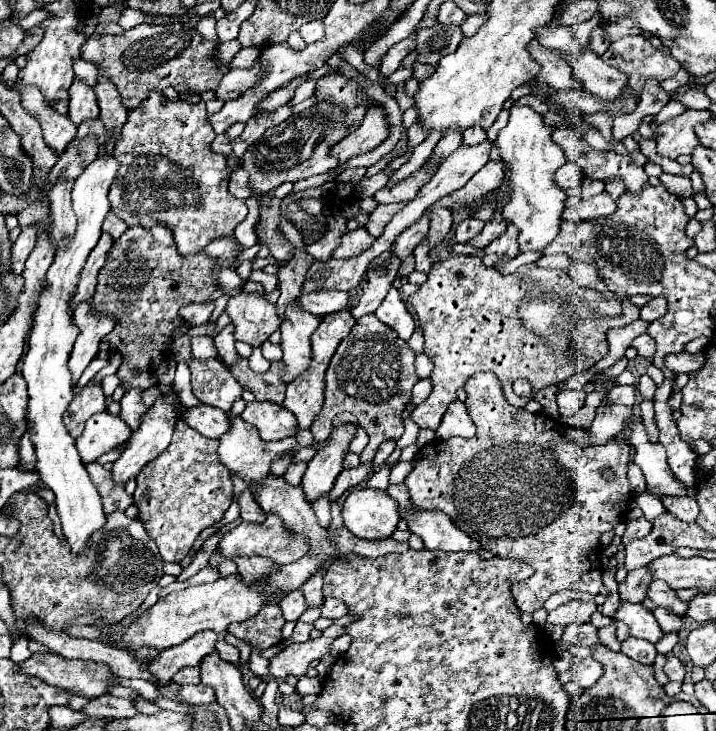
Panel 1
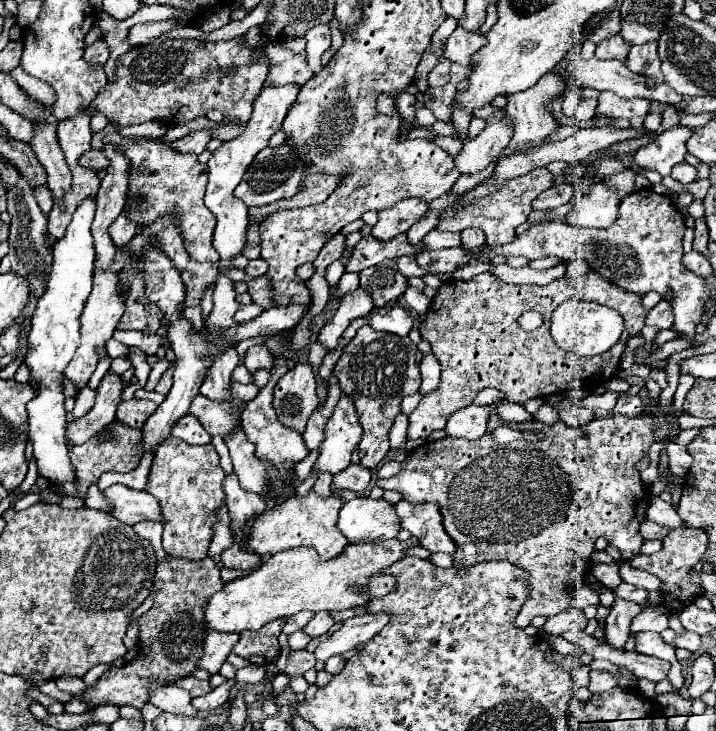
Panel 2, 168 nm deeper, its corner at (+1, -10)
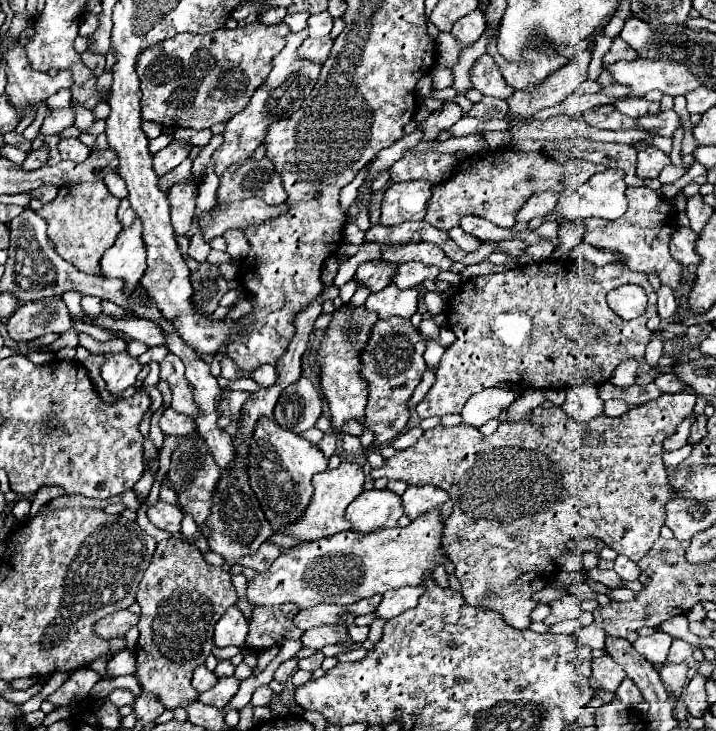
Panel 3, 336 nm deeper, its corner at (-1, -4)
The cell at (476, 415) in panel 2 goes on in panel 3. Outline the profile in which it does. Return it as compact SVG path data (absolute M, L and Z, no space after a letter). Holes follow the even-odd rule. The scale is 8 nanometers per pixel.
M486 388L464 404L460 416L464 424L480 428L490 418L498 418L498 414L516 400L516 394L506 388Z

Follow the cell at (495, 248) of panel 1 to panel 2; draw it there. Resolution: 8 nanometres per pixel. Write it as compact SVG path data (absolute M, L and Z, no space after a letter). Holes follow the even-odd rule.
M536 168L524 176L516 176L516 180L508 180L508 184L504 184L504 188L498 188L492 196L480 196L478 200L474 202L468 202L466 206L458 208L456 210L456 216L448 218L448 220L442 220L436 230L454 230L454 232L462 232L466 228L472 228L472 226L478 226L480 230L484 230L486 234L486 244L490 248L494 246L500 246L500 244L508 244L514 240L514 230L526 222L526 216L530 214L532 210L532 200L552 188L556 184L556 178L546 170L546 168Z

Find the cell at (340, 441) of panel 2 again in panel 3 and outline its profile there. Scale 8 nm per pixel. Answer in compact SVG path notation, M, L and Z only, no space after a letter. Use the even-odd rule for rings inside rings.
M344 304L342 308L334 310L332 322L326 330L326 336L320 344L318 352L318 368L320 368L320 390L324 398L328 400L330 406L330 424L334 434L342 434L342 426L348 420L360 420L364 416L366 400L368 400L368 386L366 380L360 376L360 362L358 362L358 352L368 340L368 334L378 320L376 314L370 314L364 306L352 308Z

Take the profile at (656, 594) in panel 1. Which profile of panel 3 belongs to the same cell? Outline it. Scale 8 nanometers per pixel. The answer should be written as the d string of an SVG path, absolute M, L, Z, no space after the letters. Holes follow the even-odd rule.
M592 568L588 570L588 576L594 578L596 582L606 584L608 588L624 588L624 580L614 572L614 570L602 570L602 568Z

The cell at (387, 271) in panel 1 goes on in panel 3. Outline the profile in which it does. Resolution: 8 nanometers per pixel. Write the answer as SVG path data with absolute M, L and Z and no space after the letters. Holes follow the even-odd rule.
M400 264L394 274L394 284L400 290L406 288L416 288L424 280L436 280L440 270L434 266L424 266L424 264Z

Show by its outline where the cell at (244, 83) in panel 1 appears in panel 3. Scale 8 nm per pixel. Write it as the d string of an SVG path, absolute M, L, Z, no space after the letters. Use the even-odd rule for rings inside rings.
M330 36L326 38L306 38L302 42L302 46L298 48L298 58L300 60L310 60L314 64L324 64L328 54L330 54L330 48L332 48L334 40Z

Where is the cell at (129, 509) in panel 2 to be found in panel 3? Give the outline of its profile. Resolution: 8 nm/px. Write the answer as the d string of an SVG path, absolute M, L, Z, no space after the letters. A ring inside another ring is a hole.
M158 500L154 506L148 508L148 518L154 526L168 530L168 532L178 532L180 522L182 522L182 510L174 504L168 504L164 500Z

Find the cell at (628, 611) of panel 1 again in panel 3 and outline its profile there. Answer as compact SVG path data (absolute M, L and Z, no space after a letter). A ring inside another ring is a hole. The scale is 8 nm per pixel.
M656 630L654 634L650 636L640 636L636 642L634 642L634 648L652 664L656 662L666 662L666 656L668 656L668 648L672 644L672 636L666 634L666 632L660 632Z

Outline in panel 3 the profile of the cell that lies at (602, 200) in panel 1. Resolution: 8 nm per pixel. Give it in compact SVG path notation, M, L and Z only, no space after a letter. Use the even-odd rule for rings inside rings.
M604 170L594 174L572 194L562 196L556 210L562 218L576 222L590 216L616 220L626 212L624 190L624 174L620 170Z

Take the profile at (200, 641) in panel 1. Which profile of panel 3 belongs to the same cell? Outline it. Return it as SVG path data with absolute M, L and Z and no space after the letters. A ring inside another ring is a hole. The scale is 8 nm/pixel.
M230 606L216 624L214 644L218 648L242 646L246 640L246 634L248 634L248 620L236 606Z

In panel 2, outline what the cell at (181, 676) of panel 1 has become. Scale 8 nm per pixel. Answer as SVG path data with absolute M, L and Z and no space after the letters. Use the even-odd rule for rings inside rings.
M188 676L188 678L184 678L184 680L178 680L176 682L180 688L184 688L184 690L188 690L190 692L190 696L204 696L204 694L208 694L210 692L210 684L206 682L206 680L198 680L196 676Z

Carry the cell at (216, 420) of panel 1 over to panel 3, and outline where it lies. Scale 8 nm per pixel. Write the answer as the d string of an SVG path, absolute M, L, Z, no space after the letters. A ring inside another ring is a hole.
M168 408L160 418L160 430L164 434L184 434L186 436L186 434L192 434L194 430L198 430L198 426L196 426L194 418Z

